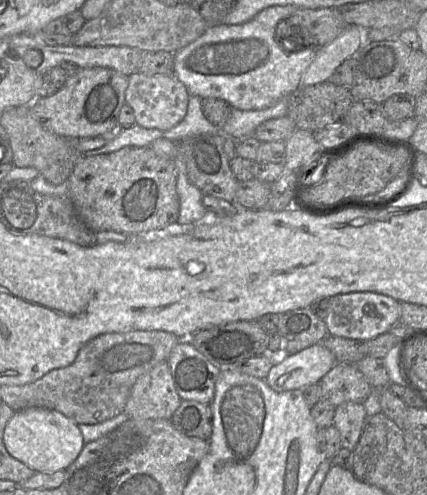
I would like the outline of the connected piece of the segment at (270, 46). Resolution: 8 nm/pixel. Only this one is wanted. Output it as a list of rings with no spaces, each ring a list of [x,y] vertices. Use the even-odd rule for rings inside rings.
[[[292,5],[271,6],[263,9],[253,19],[243,24],[237,24],[237,25],[221,24],[221,25],[208,27],[202,36],[200,36],[198,39],[196,39],[186,47],[174,53],[173,75],[186,86],[190,96],[192,95],[198,96],[201,99],[205,99],[205,98],[220,99],[228,103],[231,108],[235,108],[243,111],[262,110],[274,105],[281,98],[287,97],[299,87],[299,82],[301,80],[303,73],[306,71],[309,65],[313,62],[313,60],[315,59],[316,53],[319,49],[319,48],[311,48],[311,49],[307,48],[306,50],[299,49],[293,53],[288,53],[281,48],[281,40],[279,40],[279,43],[276,41],[275,34],[276,34],[276,28],[278,24],[281,21],[288,19],[297,9],[306,9],[306,8],[297,8]]]

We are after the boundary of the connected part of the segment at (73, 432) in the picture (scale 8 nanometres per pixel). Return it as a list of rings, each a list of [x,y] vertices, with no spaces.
[[[42,407],[14,412],[7,422],[3,443],[8,453],[35,472],[54,473],[65,470],[84,447],[83,435],[77,424],[61,412]]]

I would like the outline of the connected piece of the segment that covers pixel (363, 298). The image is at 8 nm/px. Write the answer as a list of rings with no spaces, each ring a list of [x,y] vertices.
[[[352,292],[329,299],[328,313],[324,321],[328,328],[328,335],[368,341],[388,332],[399,319],[400,303],[395,299],[375,292]]]

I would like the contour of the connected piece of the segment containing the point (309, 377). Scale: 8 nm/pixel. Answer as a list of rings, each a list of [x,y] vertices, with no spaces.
[[[316,343],[274,364],[265,381],[277,392],[303,389],[318,383],[335,363],[333,353],[323,343]]]

